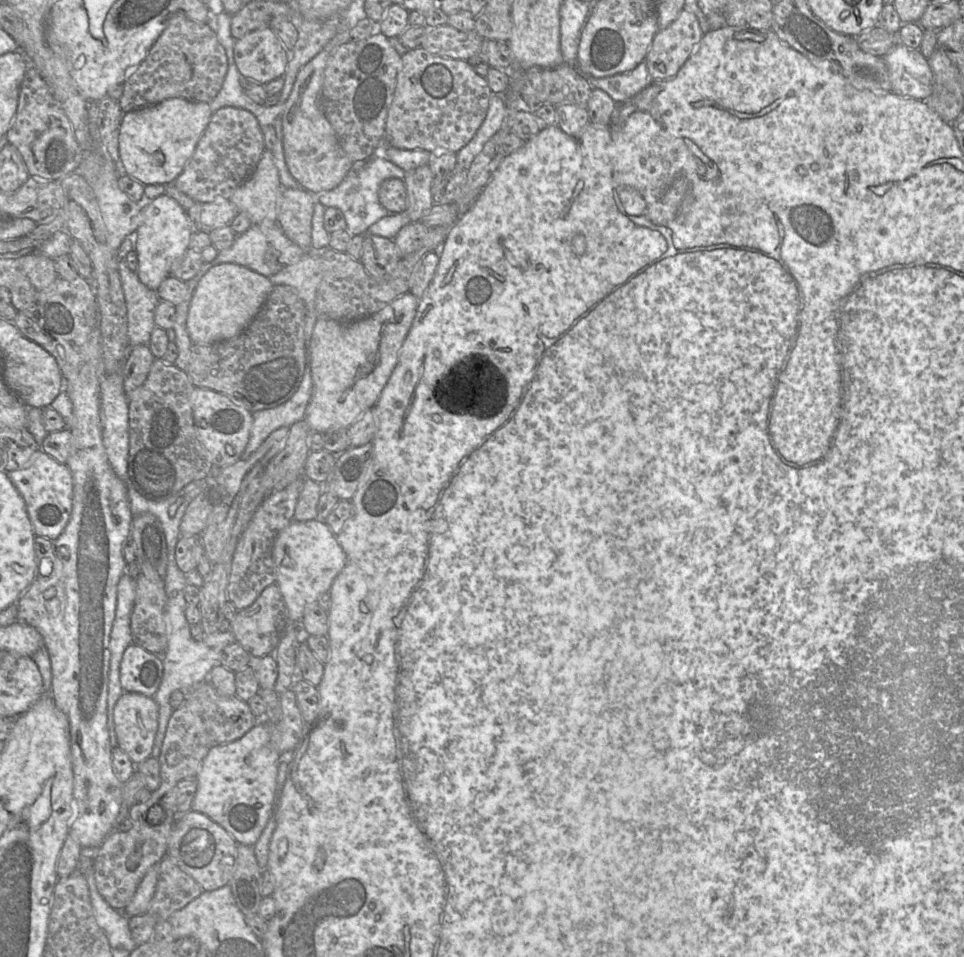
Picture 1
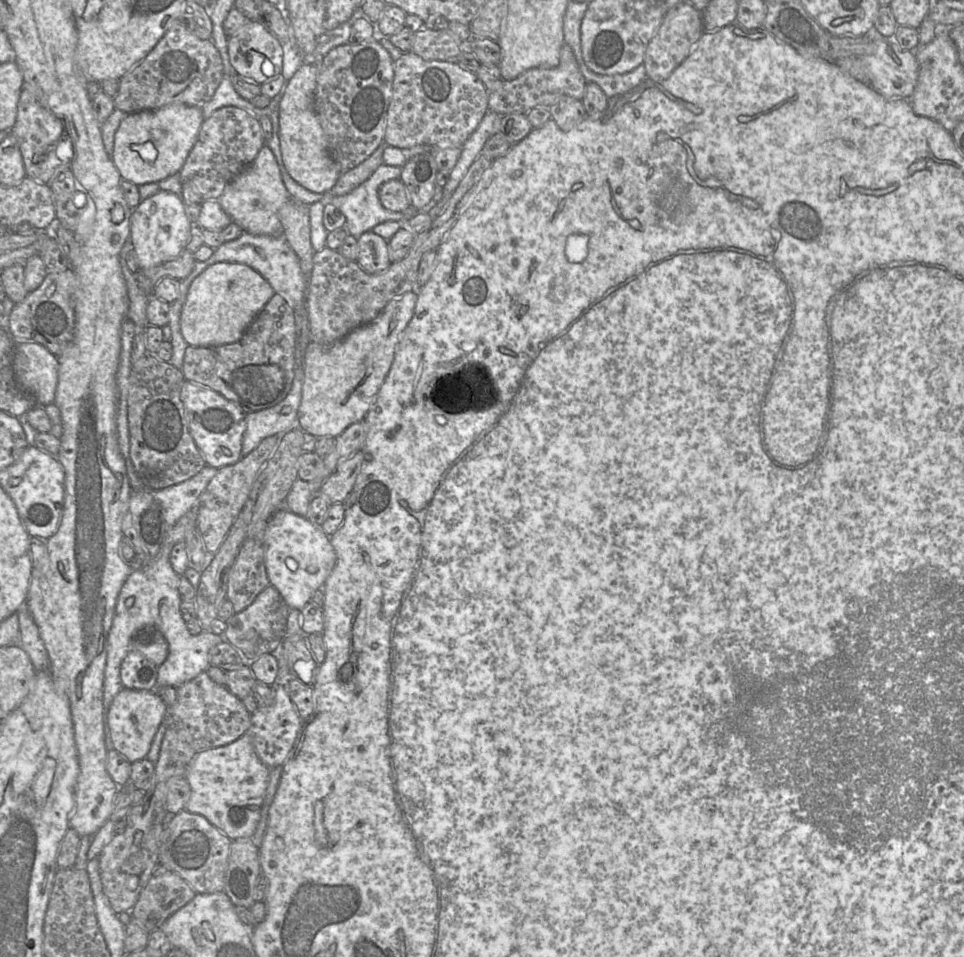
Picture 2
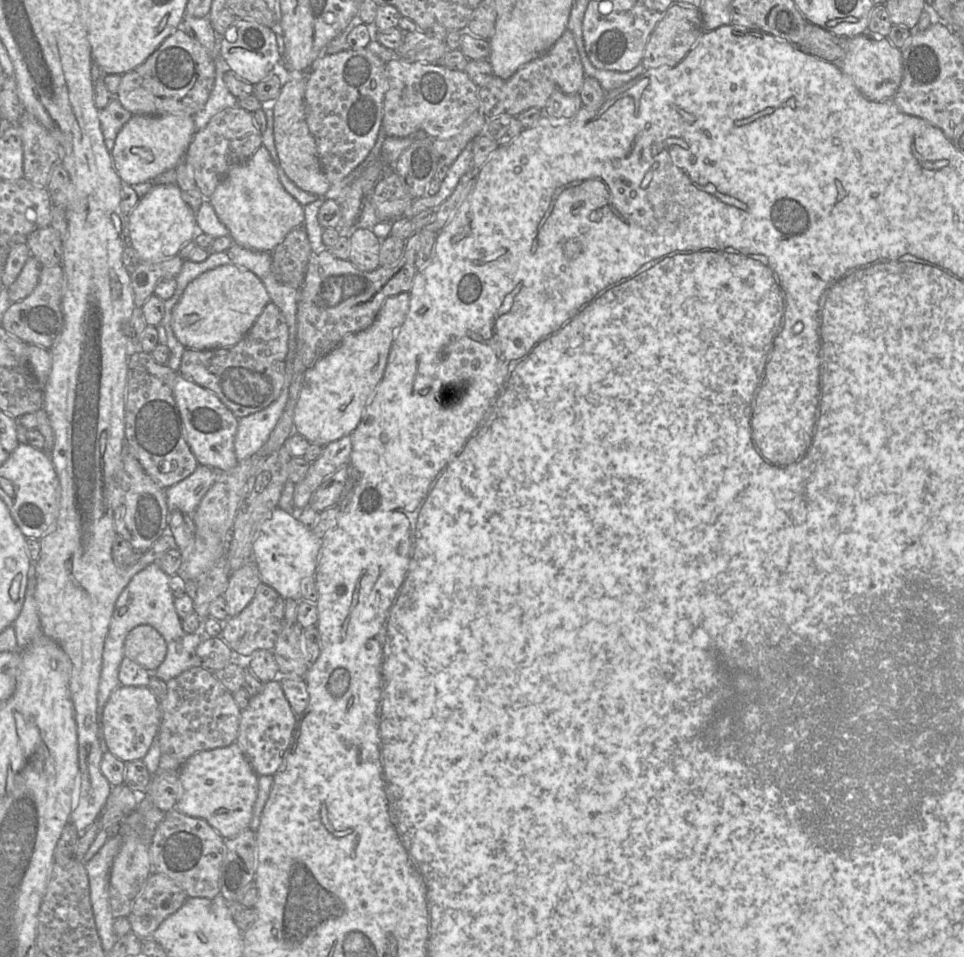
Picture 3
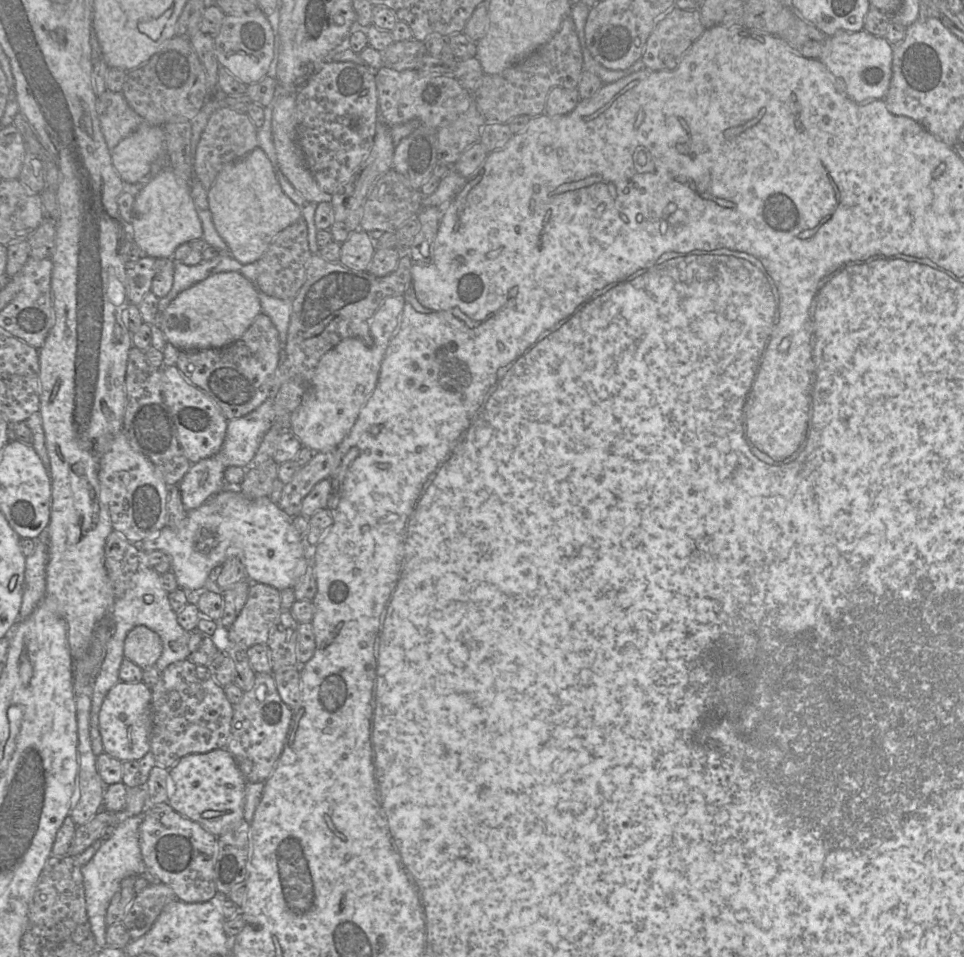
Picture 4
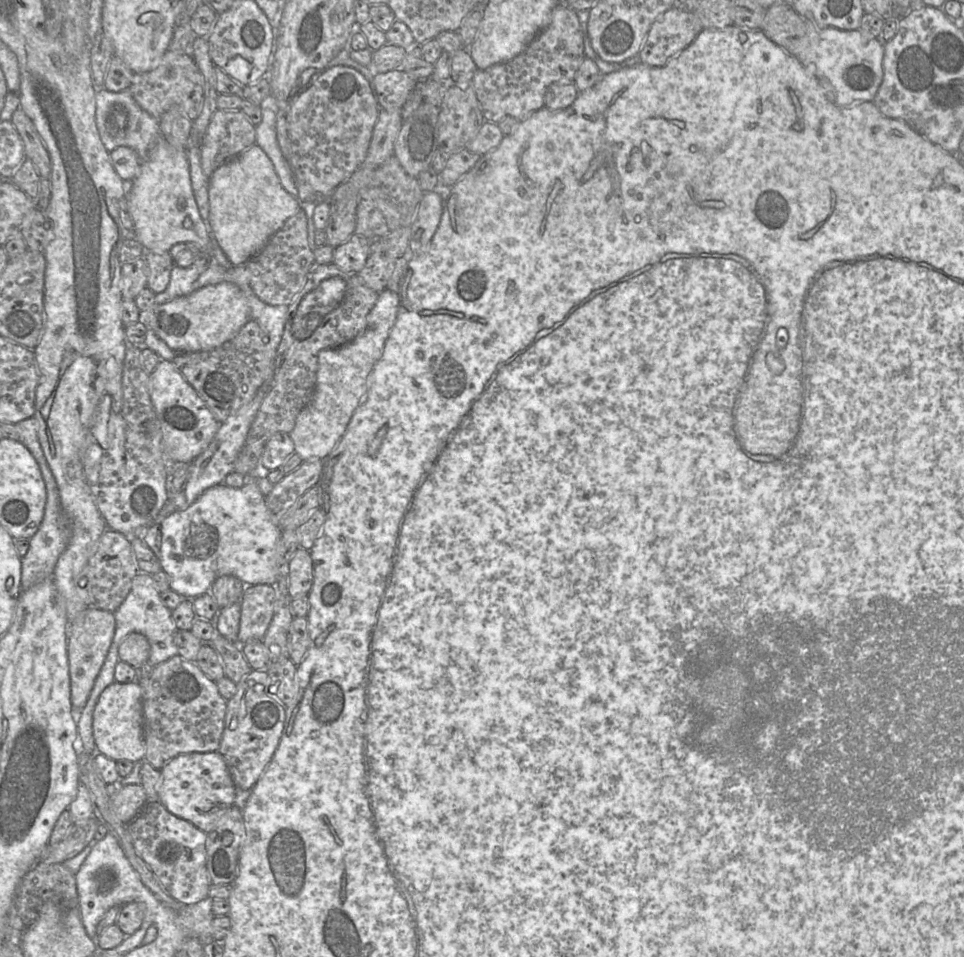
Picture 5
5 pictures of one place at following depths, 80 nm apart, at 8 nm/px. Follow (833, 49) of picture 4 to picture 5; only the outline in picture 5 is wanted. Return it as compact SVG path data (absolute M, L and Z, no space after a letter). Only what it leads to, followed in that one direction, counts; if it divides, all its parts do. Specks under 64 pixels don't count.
M805 20L807 34L802 40L802 53L796 58L818 79L825 79L836 91L835 104L844 107L873 101L883 80L884 44L862 30L819 29Z

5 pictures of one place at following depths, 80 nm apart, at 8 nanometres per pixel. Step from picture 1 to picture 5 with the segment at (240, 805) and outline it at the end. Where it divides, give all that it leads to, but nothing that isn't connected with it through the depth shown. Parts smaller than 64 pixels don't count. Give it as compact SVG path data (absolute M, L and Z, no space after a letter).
M218 750L180 754L168 761L160 771L160 802L169 812L191 822L205 833L216 829L221 817L235 804L237 789Z

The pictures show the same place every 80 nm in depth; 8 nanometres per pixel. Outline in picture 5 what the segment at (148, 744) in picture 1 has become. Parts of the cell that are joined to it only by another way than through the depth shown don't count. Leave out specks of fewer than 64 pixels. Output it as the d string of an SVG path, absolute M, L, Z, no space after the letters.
M138 681L113 682L100 694L93 712L93 737L96 751L109 759L136 763L145 757L142 691Z

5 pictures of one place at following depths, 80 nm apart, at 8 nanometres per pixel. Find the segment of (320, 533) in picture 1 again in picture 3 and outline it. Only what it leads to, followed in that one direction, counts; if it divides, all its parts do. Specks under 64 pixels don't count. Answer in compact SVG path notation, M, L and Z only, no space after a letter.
M276 507L271 516L262 523L253 542L253 559L258 566L261 582L271 586L285 600L300 601L302 581L315 576L321 540L296 517Z

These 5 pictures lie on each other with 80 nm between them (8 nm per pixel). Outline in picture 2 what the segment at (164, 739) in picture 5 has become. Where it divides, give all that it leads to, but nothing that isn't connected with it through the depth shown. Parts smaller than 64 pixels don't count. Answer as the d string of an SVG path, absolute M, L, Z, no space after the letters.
M204 671L177 689L176 702L167 708L165 721L182 723L191 736L190 744L197 752L227 745L241 737L250 726L251 714L241 699L225 686L214 682Z

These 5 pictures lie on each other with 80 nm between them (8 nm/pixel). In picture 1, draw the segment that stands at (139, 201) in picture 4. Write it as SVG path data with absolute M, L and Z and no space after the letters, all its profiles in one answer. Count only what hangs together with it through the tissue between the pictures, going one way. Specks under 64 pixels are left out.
M163 194L145 201L138 215L138 226L134 234L134 250L138 256L136 274L139 280L149 289L156 291L170 275L172 265L189 249L191 236L186 211L176 200Z

